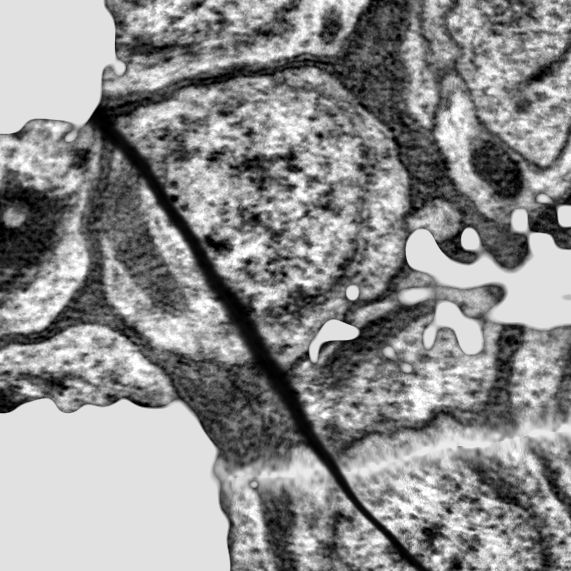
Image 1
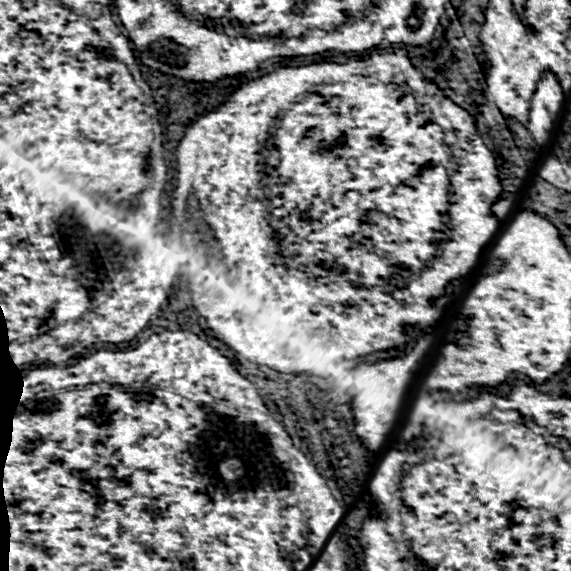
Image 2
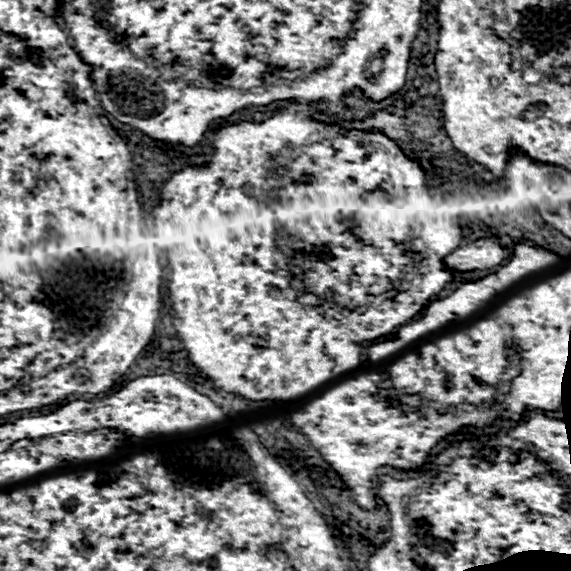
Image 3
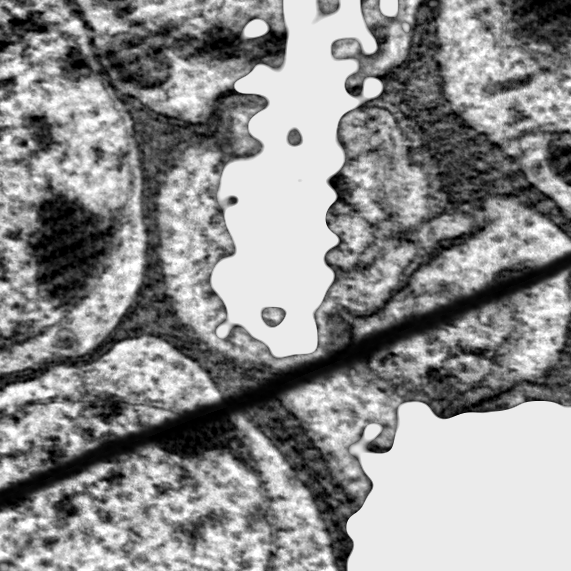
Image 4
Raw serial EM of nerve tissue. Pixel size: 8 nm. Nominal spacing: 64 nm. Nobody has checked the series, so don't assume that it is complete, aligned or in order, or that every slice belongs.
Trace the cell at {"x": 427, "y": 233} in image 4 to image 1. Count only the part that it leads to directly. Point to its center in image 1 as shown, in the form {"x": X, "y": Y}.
{"x": 438, "y": 221}

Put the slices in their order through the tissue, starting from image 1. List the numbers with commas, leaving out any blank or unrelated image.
1, 2, 3, 4

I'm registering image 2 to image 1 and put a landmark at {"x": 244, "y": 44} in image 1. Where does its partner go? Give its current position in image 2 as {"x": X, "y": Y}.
{"x": 331, "y": 25}

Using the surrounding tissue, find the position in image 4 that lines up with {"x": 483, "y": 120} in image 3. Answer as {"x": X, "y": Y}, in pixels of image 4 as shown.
{"x": 486, "y": 86}

